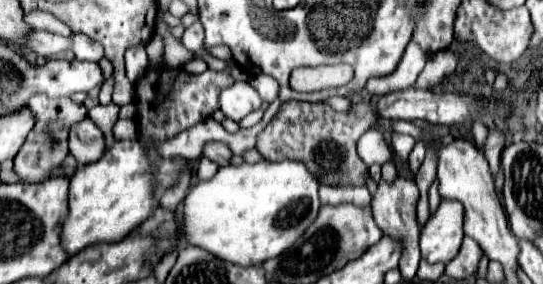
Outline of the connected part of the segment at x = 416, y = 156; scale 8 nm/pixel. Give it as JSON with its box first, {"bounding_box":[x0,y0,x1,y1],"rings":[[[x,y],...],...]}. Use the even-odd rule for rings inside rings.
{"bounding_box":[408,143,426,173],"rings":[[[416,143],[410,157],[408,157],[408,163],[410,163],[410,169],[412,173],[418,173],[418,167],[422,165],[424,161],[424,153],[426,153],[426,147],[422,147],[422,143]]]}

